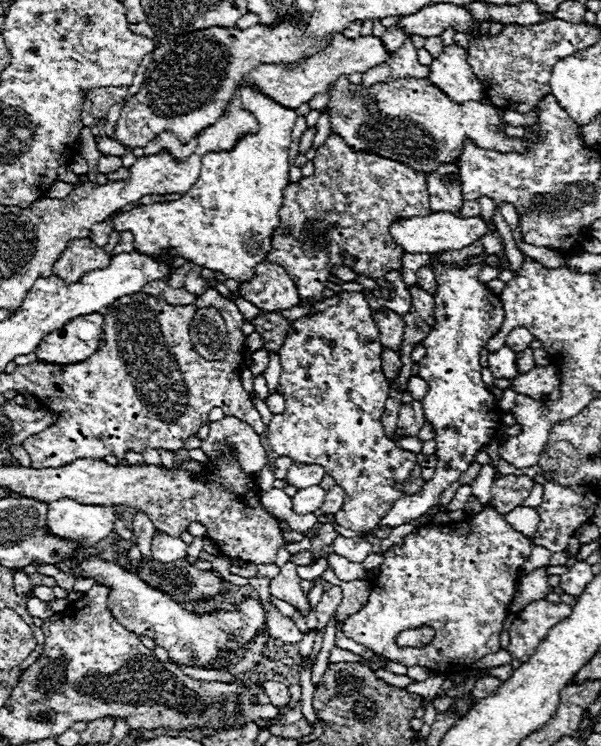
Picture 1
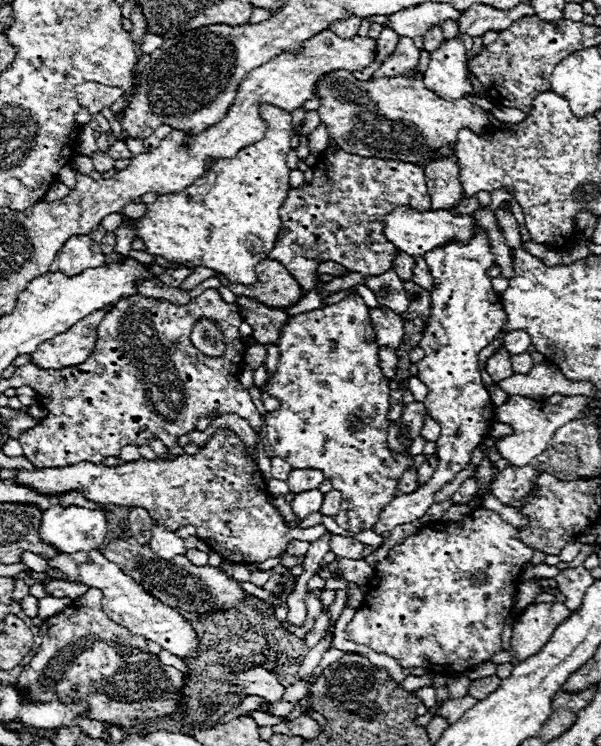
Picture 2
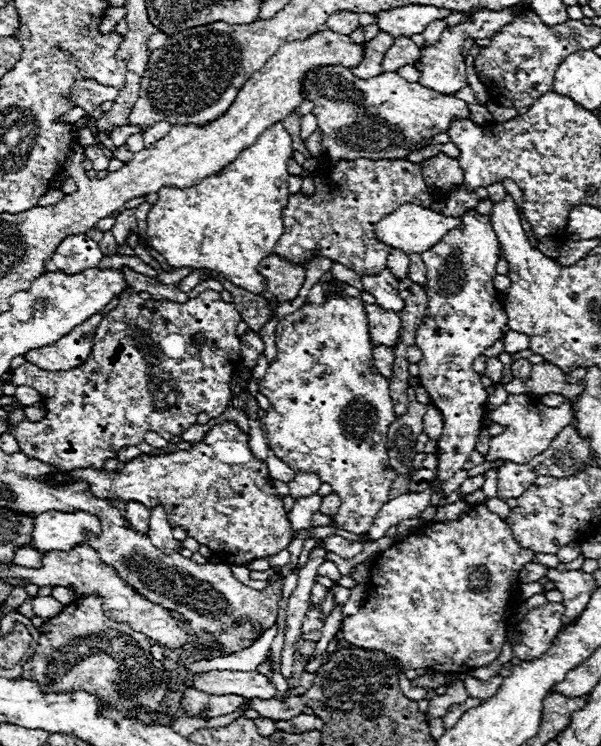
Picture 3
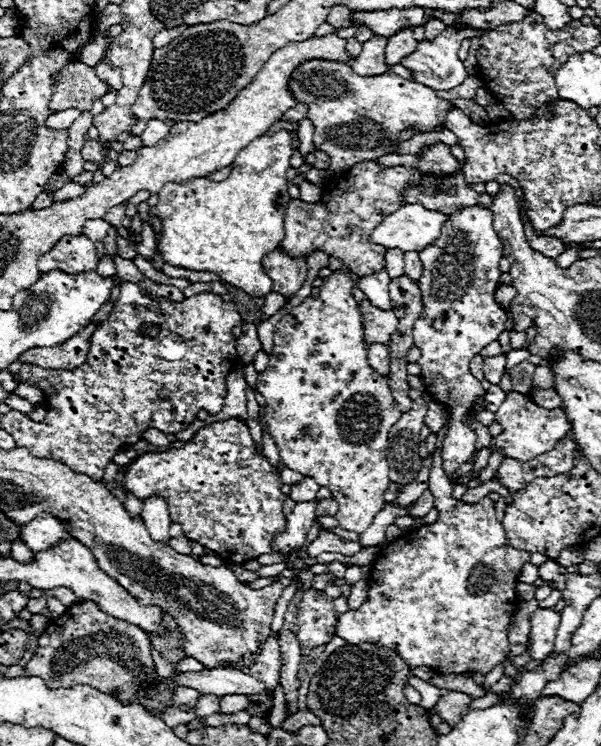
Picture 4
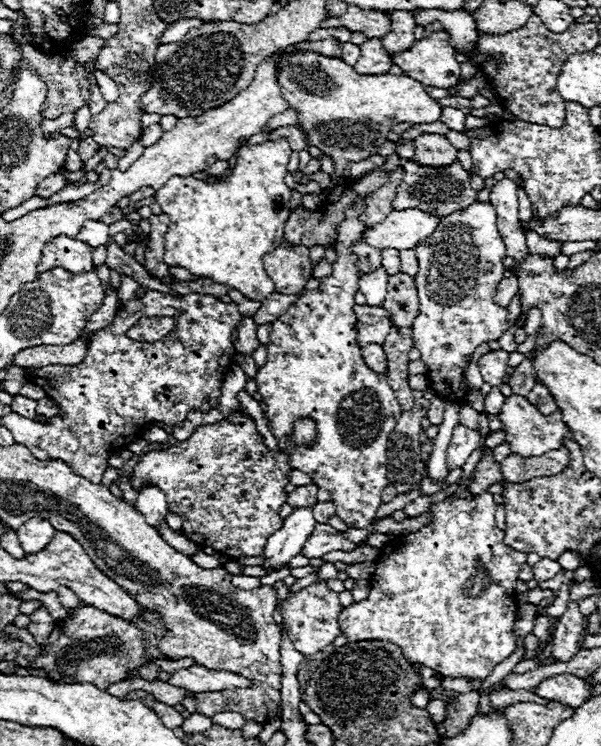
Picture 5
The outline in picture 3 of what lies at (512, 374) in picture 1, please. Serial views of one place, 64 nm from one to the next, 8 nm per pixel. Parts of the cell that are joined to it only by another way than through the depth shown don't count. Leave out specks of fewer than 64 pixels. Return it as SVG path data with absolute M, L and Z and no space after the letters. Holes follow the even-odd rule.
M488 358L486 360L486 376L492 380L492 382L500 382L502 378L502 360L500 358Z

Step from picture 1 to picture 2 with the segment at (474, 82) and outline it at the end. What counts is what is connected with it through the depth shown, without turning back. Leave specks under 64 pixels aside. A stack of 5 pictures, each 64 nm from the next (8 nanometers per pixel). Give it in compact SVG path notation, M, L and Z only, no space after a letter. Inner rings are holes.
M456 38L444 40L438 50L430 52L430 64L422 82L426 88L436 90L436 94L448 100L462 98L466 92L474 94L468 78L466 48L456 48Z

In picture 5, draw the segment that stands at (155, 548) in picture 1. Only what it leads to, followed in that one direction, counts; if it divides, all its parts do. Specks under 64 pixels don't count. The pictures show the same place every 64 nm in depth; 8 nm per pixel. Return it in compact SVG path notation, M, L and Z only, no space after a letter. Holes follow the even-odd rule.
M144 486L138 490L138 498L136 498L136 510L140 510L140 514L148 520L148 524L158 524L160 520L164 520L166 512L168 512L168 504L166 504L166 494L156 488L156 486Z

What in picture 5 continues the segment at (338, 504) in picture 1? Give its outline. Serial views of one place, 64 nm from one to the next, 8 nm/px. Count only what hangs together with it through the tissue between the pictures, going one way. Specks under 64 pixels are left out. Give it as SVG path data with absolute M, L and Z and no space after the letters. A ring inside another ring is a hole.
M318 502L312 510L314 510L314 520L320 524L326 524L328 518L332 518L336 514L336 508L332 502Z

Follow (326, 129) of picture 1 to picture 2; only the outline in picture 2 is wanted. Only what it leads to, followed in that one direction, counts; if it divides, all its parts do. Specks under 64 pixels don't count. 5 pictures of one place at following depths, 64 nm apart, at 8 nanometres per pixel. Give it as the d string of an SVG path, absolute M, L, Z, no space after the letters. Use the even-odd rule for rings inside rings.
M320 124L310 136L308 136L308 148L310 148L310 154L314 154L314 156L318 156L326 146L328 146L328 136L326 136L328 132L326 132L326 128L324 128L324 124Z

